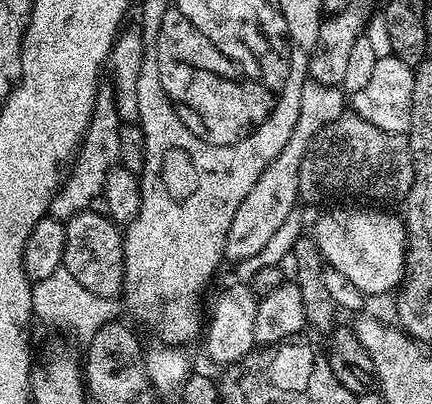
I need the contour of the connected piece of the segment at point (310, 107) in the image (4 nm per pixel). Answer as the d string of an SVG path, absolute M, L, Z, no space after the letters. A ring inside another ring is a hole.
M307 81L300 93L300 117L296 121L296 129L292 129L292 137L288 137L288 145L276 153L274 160L267 165L264 173L260 173L260 181L252 185L248 197L236 209L236 217L232 217L232 229L228 229L225 258L234 263L242 263L245 259L254 259L274 238L278 230L290 219L294 206L300 203L300 165L304 161L310 142L336 117L344 114L348 107L348 99L341 86L325 87L323 83Z

